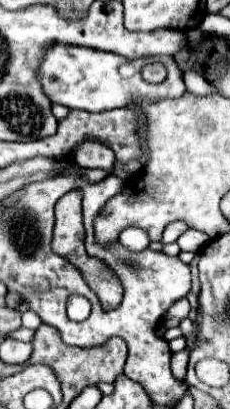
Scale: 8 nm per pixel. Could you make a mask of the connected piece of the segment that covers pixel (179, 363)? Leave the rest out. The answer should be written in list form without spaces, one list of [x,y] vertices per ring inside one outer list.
[[[193,342],[191,346],[187,346],[187,348],[181,350],[181,352],[173,352],[173,356],[171,356],[171,372],[175,380],[185,380],[189,354],[191,354],[191,350],[193,350],[195,346],[197,346],[197,342]]]

